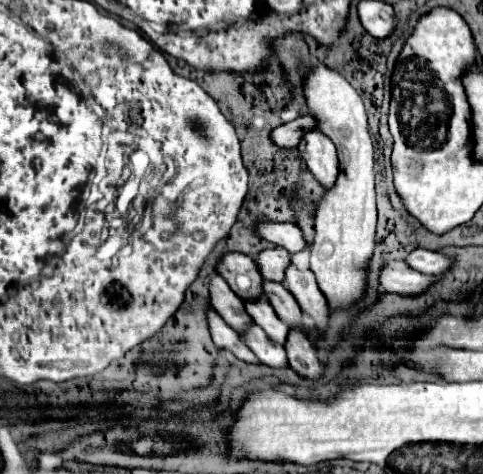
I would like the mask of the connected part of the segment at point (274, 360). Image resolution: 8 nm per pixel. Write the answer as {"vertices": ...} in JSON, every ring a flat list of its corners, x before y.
{"vertices":[[250,323,250,327,244,331,242,339,248,345,248,349,258,357,260,363,270,365,270,367,288,367,284,347,280,347,280,343,272,341,262,331,262,327,258,327,256,323]]}

